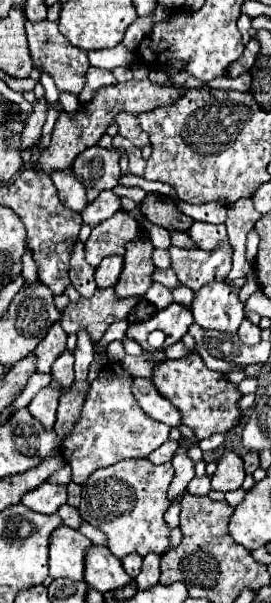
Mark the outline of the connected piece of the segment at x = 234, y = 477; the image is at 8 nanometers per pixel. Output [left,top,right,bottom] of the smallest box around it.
[211,453,245,491]

